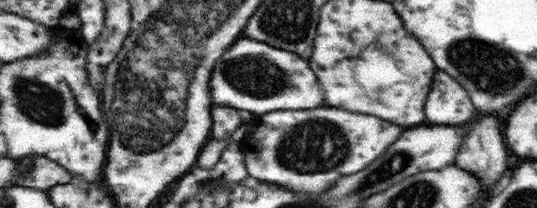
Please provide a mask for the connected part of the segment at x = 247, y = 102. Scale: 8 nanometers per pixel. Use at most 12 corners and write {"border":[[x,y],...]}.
{"border":[[243,37],[215,66],[220,107],[327,103],[309,59]]}

